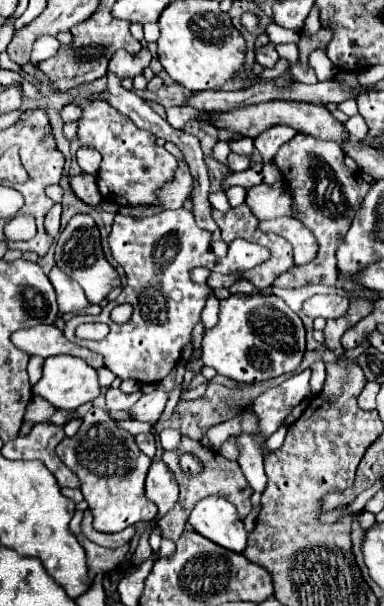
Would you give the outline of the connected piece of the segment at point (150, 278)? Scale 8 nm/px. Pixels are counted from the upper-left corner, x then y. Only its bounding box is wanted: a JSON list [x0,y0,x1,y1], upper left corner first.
[64,210,270,384]

